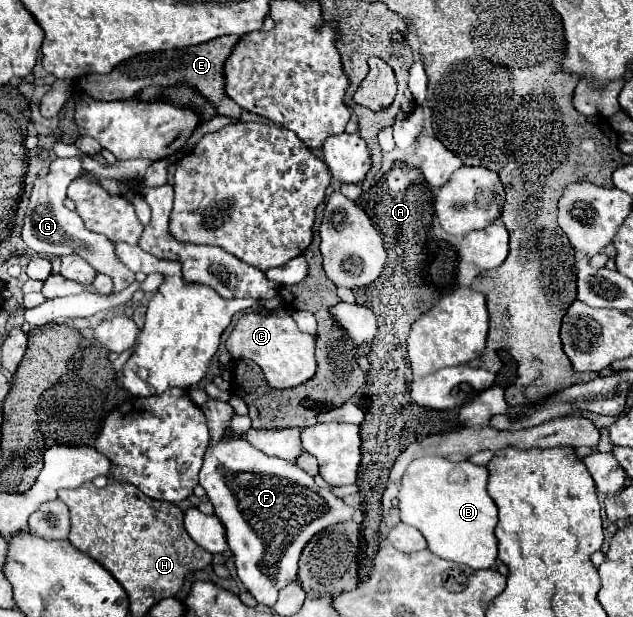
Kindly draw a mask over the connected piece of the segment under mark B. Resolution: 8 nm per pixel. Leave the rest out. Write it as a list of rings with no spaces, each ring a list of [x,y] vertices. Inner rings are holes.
[[[436,455],[420,457],[408,465],[402,477],[398,493],[400,519],[424,535],[434,555],[472,569],[490,569],[498,557],[498,539],[494,535],[498,507],[488,495],[486,485],[486,467],[478,467],[470,461],[452,463]]]

